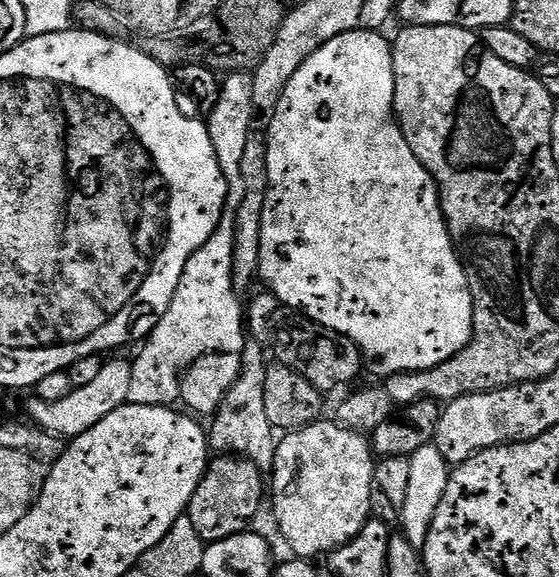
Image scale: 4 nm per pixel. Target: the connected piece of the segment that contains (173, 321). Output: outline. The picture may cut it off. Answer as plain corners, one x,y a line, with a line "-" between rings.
228,73
222,79
213,112
206,119
207,131
213,140
213,152
217,152
217,164
221,164
221,172
227,181
227,206
209,240
205,240
205,244
189,256
189,264
185,264
185,272
181,272
177,292
165,316
138,347
139,355
131,362
127,397
130,405
174,407
183,393
181,379
198,358
206,354
242,355
243,346
249,341
245,333
245,306
243,302
239,303
241,294
233,280
233,244
235,210
241,208
243,199
241,159
245,152
245,140
249,140
251,131
252,104
251,74

